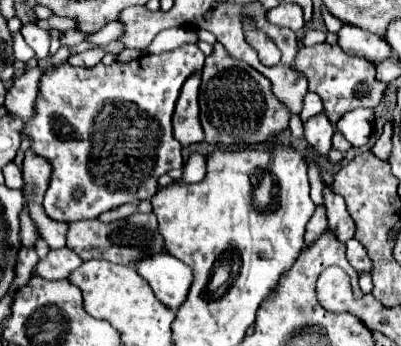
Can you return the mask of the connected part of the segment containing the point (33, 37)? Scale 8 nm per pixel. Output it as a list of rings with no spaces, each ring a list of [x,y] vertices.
[[[26,22],[20,32],[22,32],[26,44],[36,52],[36,60],[42,60],[42,58],[46,58],[46,56],[50,54],[50,52],[48,52],[48,50],[50,50],[50,36],[48,36],[48,32],[42,30],[38,24]]]

